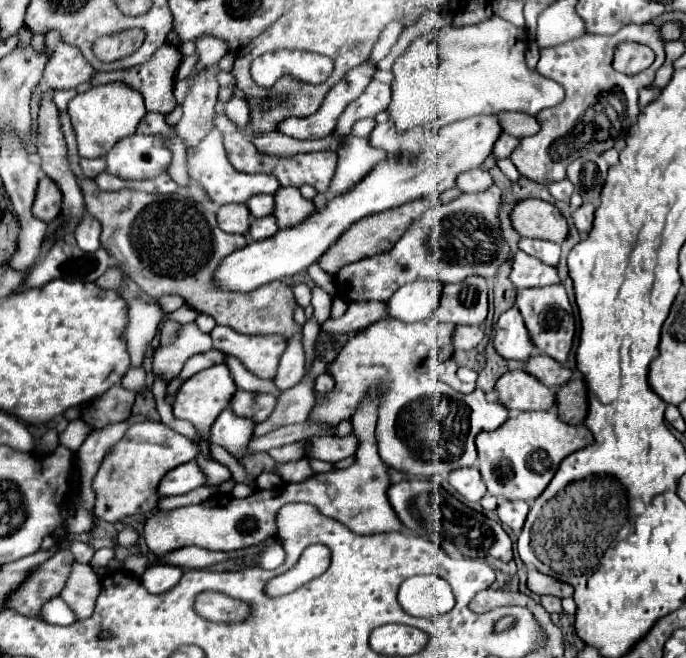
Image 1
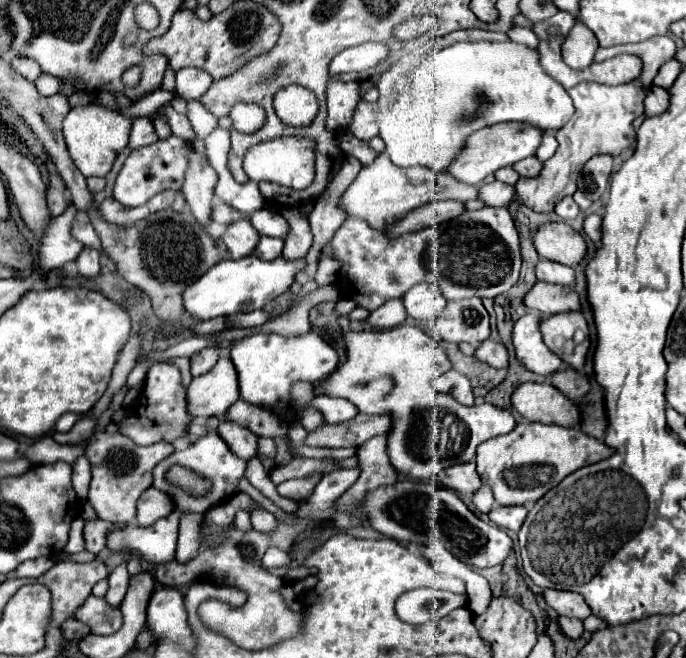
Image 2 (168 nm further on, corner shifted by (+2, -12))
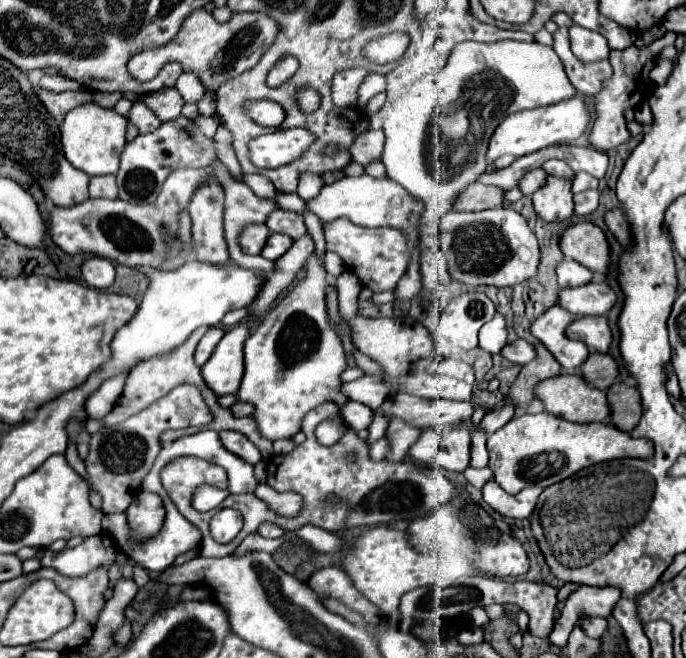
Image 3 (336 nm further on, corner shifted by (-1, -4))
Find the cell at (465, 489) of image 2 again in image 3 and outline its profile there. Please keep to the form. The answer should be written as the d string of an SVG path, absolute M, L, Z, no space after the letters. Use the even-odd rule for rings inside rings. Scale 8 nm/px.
M451 430L445 434L443 448L435 456L435 464L451 470L465 472L471 462L471 434L467 430Z

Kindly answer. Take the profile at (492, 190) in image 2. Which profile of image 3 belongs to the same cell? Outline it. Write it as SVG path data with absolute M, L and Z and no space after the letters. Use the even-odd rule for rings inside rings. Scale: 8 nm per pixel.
M531 170L527 172L521 180L519 180L519 188L525 196L531 196L531 192L535 192L535 188L539 188L539 184L543 184L545 180L545 172L543 170Z

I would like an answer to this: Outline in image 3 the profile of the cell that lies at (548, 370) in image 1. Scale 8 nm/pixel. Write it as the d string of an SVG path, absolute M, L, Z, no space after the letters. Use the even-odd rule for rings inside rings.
M589 352L587 360L579 370L583 380L599 390L607 390L617 378L617 362L607 354Z

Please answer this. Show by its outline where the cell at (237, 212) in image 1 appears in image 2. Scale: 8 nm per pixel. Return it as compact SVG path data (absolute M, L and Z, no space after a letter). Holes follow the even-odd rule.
M238 220L226 228L222 234L222 244L228 248L230 258L238 260L244 256L250 256L260 240L260 234L252 228L250 220Z

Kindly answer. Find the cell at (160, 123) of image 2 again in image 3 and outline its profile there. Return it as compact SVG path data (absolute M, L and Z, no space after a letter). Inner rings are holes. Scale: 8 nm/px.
M163 88L163 90L151 92L151 94L143 94L137 100L143 102L147 108L151 108L161 122L179 118L181 116L181 108L185 104L177 88Z

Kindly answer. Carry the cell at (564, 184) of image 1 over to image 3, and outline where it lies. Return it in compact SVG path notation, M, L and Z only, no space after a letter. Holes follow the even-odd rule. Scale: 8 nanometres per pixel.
M597 190L579 192L579 194L573 196L573 202L575 202L575 214L577 216L587 216L587 214L591 214L597 208L599 192Z

